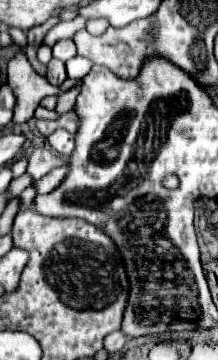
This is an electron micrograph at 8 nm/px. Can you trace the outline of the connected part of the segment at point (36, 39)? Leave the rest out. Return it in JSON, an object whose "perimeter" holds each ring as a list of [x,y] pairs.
{"perimeter":[[[49,18],[45,24],[41,24],[41,26],[37,26],[37,28],[31,28],[31,30],[27,32],[27,48],[25,48],[25,54],[27,54],[29,62],[31,62],[31,66],[33,66],[37,72],[41,72],[41,74],[45,74],[45,66],[37,60],[37,50],[39,50],[39,46],[41,46],[47,30],[53,28],[57,22],[59,22],[57,18]]]}

